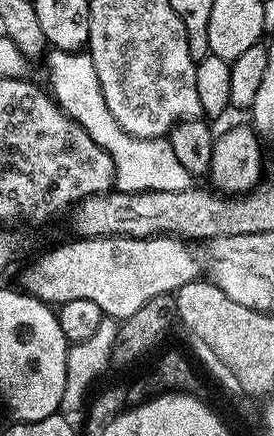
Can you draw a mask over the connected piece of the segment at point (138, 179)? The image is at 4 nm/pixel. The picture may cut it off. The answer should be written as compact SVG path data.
M53 50L50 54L49 88L54 100L73 121L80 123L80 127L88 131L88 135L92 135L92 139L100 148L108 151L108 155L114 160L114 176L117 188L121 192L184 191L191 188L192 176L176 159L169 140L160 137L133 137L119 125L104 99L94 60L89 52L66 53Z

